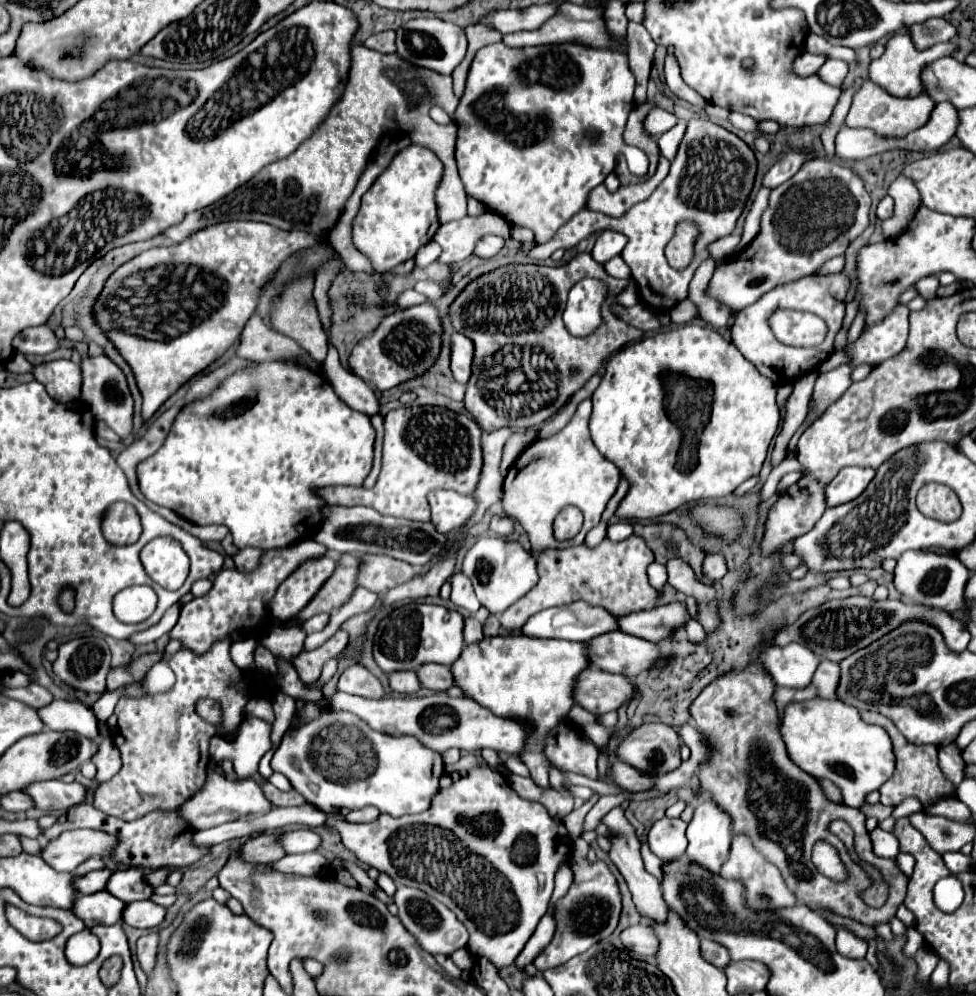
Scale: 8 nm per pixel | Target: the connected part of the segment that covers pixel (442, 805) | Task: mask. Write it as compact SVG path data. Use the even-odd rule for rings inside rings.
M487 765L473 767L447 789L439 789L425 813L403 817L379 815L373 823L349 823L341 817L327 815L325 825L333 825L339 831L343 845L353 851L361 863L387 873L397 887L417 887L445 903L469 931L469 953L487 957L499 969L515 963L549 909L557 867L571 861L571 843L567 841L563 823L553 819L541 803L521 799L513 791L511 781ZM481 815L483 823L477 823Z

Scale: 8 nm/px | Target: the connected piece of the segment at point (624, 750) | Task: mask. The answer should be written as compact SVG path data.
M641 725L623 739L617 755L633 767L661 775L681 765L681 737L671 725Z

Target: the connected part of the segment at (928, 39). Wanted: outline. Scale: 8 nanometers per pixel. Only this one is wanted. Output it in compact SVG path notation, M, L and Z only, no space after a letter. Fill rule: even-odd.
M931 17L925 23L913 25L911 35L913 35L913 41L917 43L917 47L925 49L925 47L933 47L935 43L953 39L957 35L957 29L943 17Z

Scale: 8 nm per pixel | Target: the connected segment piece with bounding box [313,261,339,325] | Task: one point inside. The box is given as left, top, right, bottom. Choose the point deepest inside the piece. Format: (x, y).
(326, 274)

